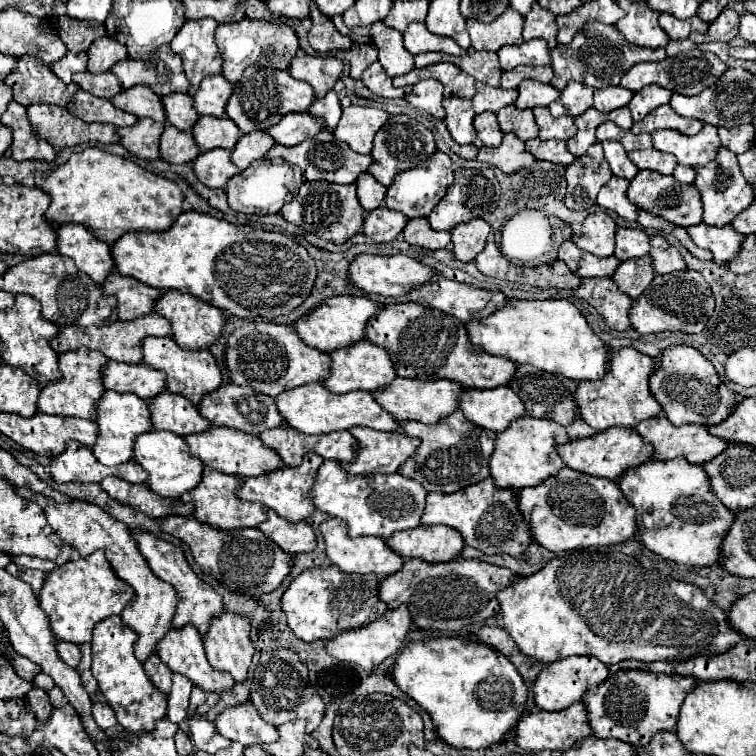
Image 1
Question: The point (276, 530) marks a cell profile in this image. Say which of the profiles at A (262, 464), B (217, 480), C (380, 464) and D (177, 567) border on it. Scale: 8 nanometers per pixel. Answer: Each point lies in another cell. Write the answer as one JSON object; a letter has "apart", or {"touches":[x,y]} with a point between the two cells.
{"A":"apart","B":{"touches":[264,520]},"C":"apart","D":"apart"}

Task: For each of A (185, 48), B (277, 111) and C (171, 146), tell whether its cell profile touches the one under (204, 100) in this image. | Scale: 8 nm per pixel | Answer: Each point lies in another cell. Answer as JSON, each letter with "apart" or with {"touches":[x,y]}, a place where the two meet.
{"A":{"touches":[205,77]},"B":{"touches":[228,100]},"C":"apart"}

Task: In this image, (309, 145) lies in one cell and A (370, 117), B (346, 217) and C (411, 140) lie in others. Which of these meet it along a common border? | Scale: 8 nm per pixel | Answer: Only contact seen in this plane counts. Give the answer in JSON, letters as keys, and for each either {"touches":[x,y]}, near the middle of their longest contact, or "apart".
{"A":{"touches":[348,145]},"B":{"touches":[329,182]},"C":{"touches":[370,162]}}

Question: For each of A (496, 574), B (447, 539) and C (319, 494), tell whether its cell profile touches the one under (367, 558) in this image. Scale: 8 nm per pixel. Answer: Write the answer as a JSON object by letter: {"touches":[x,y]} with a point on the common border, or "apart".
{"A":{"touches":[392,573]},"B":{"touches":[392,550]},"C":{"touches":[357,535]}}

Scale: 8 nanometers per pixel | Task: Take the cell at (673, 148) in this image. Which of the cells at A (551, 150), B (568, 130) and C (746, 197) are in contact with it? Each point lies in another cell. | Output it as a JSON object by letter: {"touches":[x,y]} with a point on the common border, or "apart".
{"A":"apart","B":"apart","C":{"touches":[710,160]}}

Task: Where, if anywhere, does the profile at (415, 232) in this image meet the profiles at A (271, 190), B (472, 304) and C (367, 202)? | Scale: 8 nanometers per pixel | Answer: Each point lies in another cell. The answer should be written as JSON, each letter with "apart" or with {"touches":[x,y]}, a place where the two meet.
{"A":"apart","B":"apart","C":"apart"}

